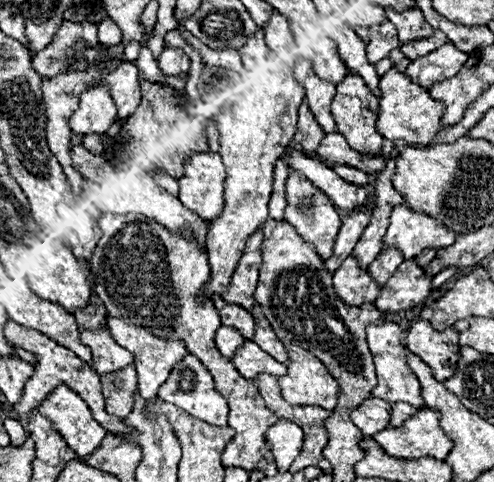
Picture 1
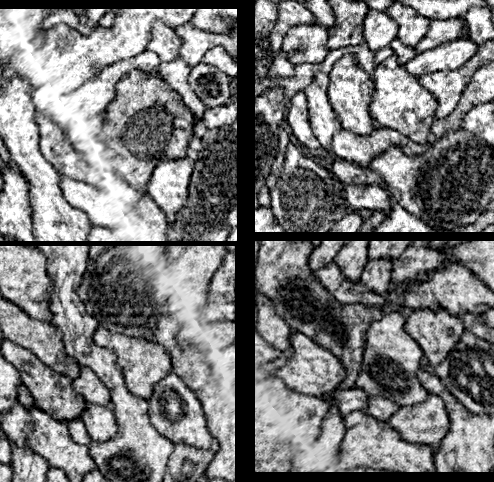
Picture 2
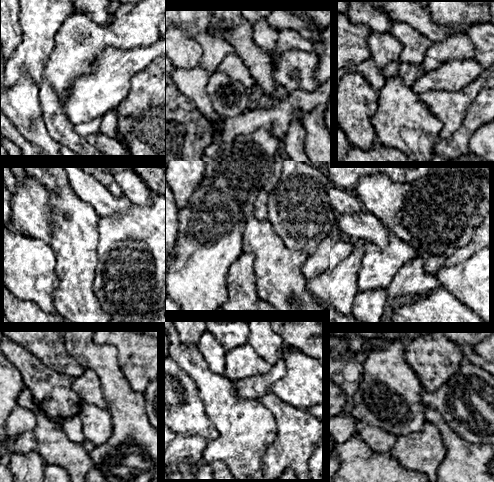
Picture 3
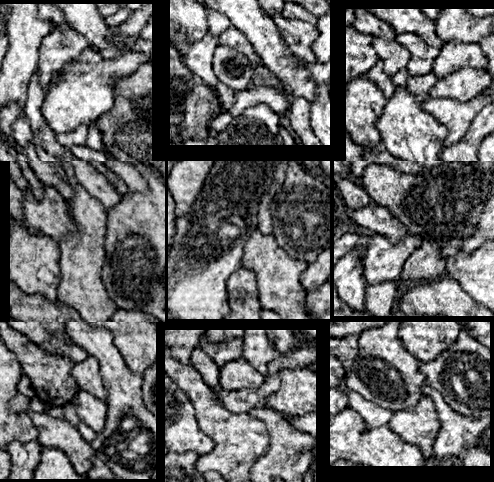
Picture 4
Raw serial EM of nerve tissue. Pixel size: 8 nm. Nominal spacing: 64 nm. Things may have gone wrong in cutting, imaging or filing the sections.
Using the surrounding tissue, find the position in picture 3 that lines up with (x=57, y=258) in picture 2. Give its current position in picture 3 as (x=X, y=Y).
(x=67, y=253)

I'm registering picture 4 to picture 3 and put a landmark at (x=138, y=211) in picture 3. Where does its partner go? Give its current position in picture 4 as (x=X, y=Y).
(x=144, y=204)

